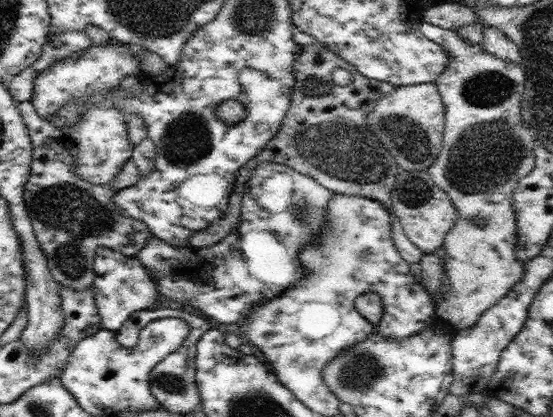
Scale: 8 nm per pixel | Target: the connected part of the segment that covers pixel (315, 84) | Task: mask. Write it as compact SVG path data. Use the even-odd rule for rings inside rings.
M294 27L293 38L301 45L301 54L293 62L295 84L291 88L291 104L277 135L267 142L267 146L263 147L257 156L239 169L227 211L221 218L207 226L207 229L193 233L188 238L188 245L198 248L214 246L223 241L231 231L237 229L242 206L240 199L251 171L259 163L275 161L290 166L301 174L306 174L334 193L381 201L392 215L392 238L402 261L407 261L409 264L419 262L424 253L407 239L392 210L391 192L395 188L395 180L401 168L367 125L367 114L375 108L379 98L393 94L396 86L385 81L362 78L354 72L351 63L343 60L327 45L318 41L313 35L303 32L299 27ZM337 67L346 68L354 73L354 80L349 85L340 86L332 81L331 73Z

